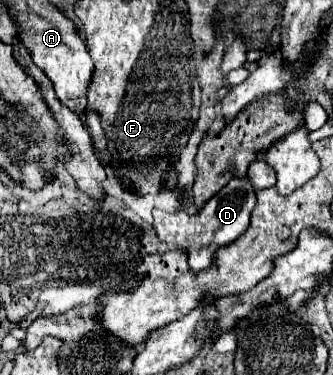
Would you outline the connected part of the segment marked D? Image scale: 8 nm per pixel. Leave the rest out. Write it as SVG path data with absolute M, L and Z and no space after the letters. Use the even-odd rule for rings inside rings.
M232 178L232 182L228 182L228 186L224 186L218 194L214 194L194 216L186 212L168 214L168 212L154 209L152 212L153 227L158 240L186 252L190 270L194 274L200 274L214 264L214 256L220 246L226 246L234 242L240 234L244 234L244 230L250 224L250 212L254 210L254 206L256 206L256 194L248 178L244 180Z

